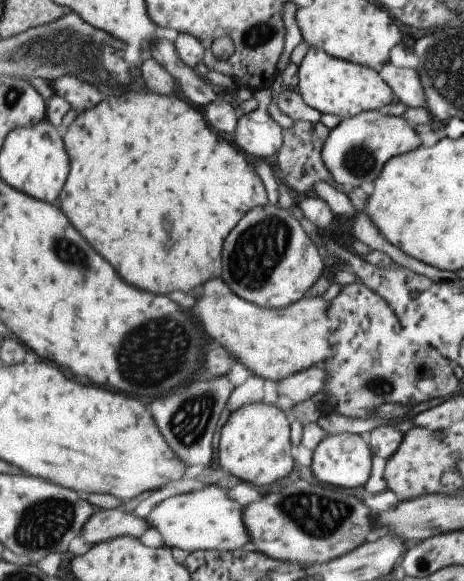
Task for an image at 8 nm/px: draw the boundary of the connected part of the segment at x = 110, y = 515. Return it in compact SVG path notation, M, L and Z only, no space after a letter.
M99 509L99 511L95 511L95 515L87 520L82 529L84 541L95 546L109 539L123 536L140 538L147 530L153 529L138 515L132 512L123 513L123 511L125 509L121 509L121 511Z

